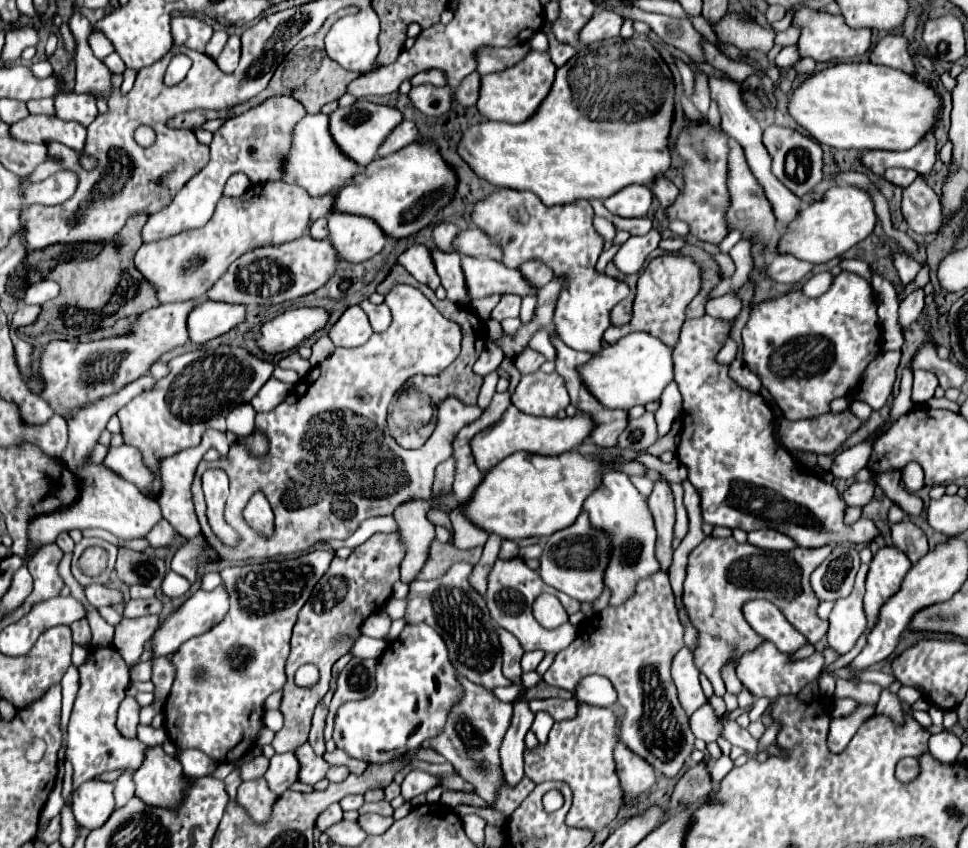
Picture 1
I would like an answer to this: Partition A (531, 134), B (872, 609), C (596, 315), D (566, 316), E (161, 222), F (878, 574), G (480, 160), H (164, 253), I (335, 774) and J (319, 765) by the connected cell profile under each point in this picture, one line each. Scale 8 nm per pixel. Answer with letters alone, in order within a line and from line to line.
A G
B F
C D
E
H
I
J

